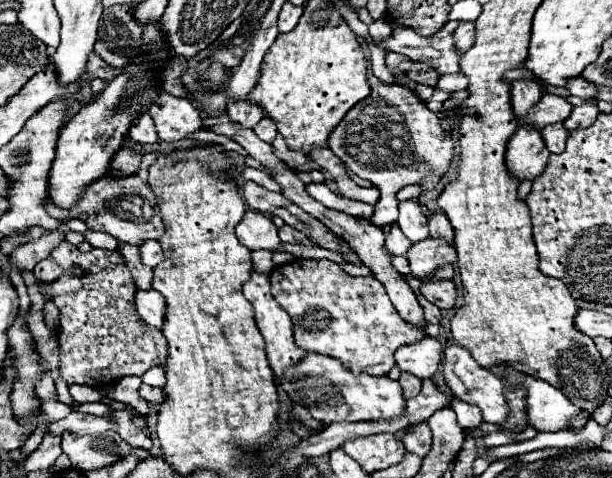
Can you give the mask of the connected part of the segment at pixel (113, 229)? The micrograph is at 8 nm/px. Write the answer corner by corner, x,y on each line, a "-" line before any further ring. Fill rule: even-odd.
104,175
102,179
92,183
84,193
84,197
76,203
76,207
68,211
56,207
52,201
46,201
44,207
48,215
54,219
60,219
60,221
82,219
88,229
108,233
114,239
130,245
142,245
146,239
160,239
164,235
164,223
158,213
158,203
150,187
138,175
130,175
124,179
112,179

